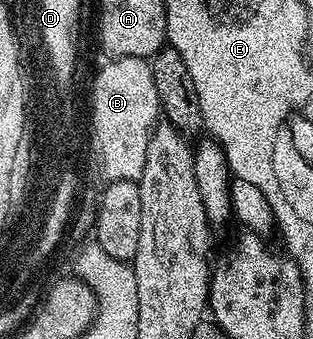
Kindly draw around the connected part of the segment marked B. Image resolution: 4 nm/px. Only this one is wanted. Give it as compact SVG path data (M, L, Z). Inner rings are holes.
M121 58L108 59L106 63L96 74L95 84L89 88L95 95L95 137L103 156L106 179L138 182L141 170L145 170L145 150L149 150L151 132L161 120L157 86L153 86L153 74L147 60Z

